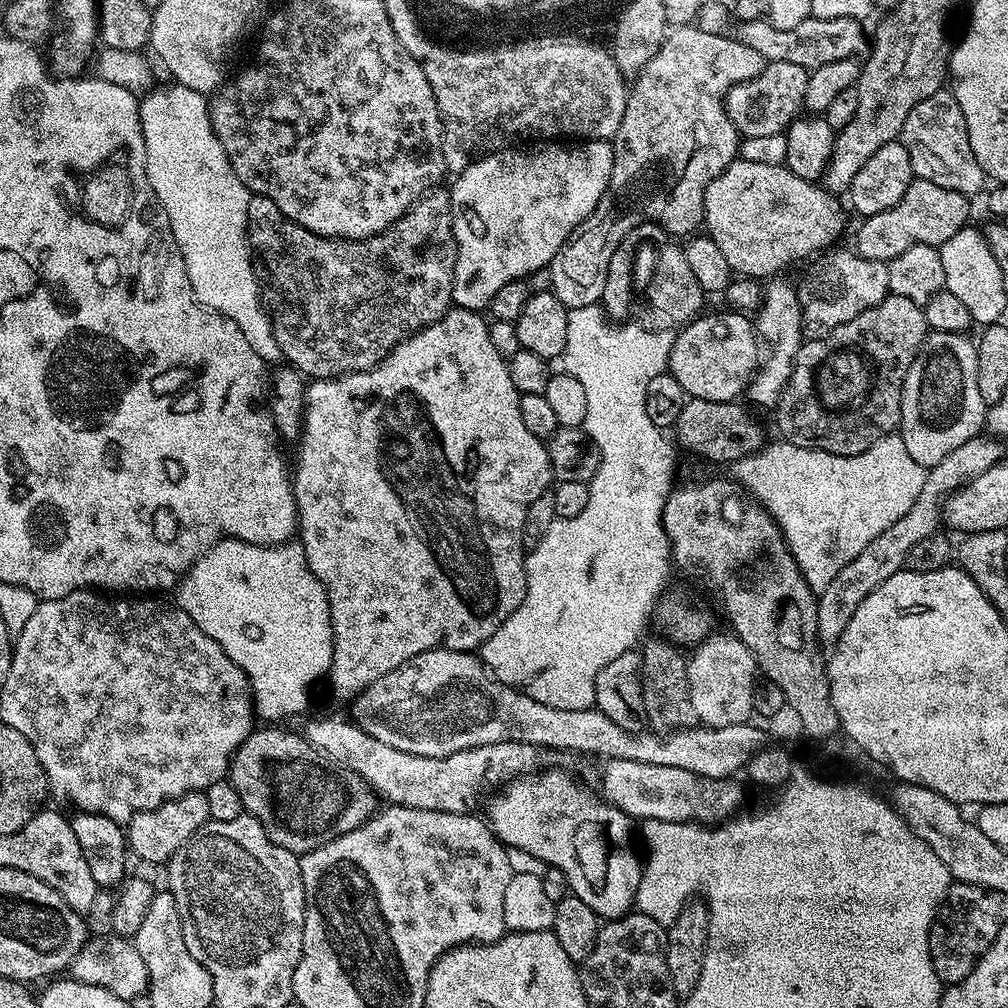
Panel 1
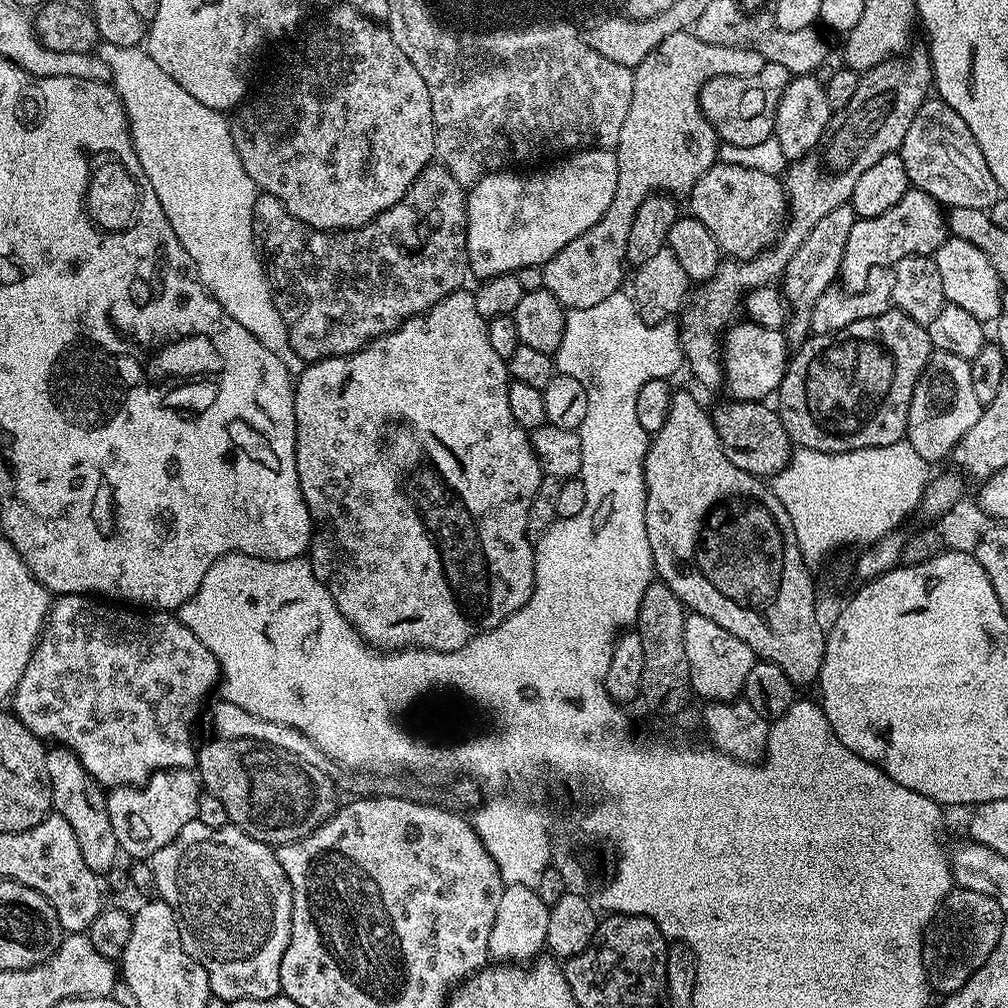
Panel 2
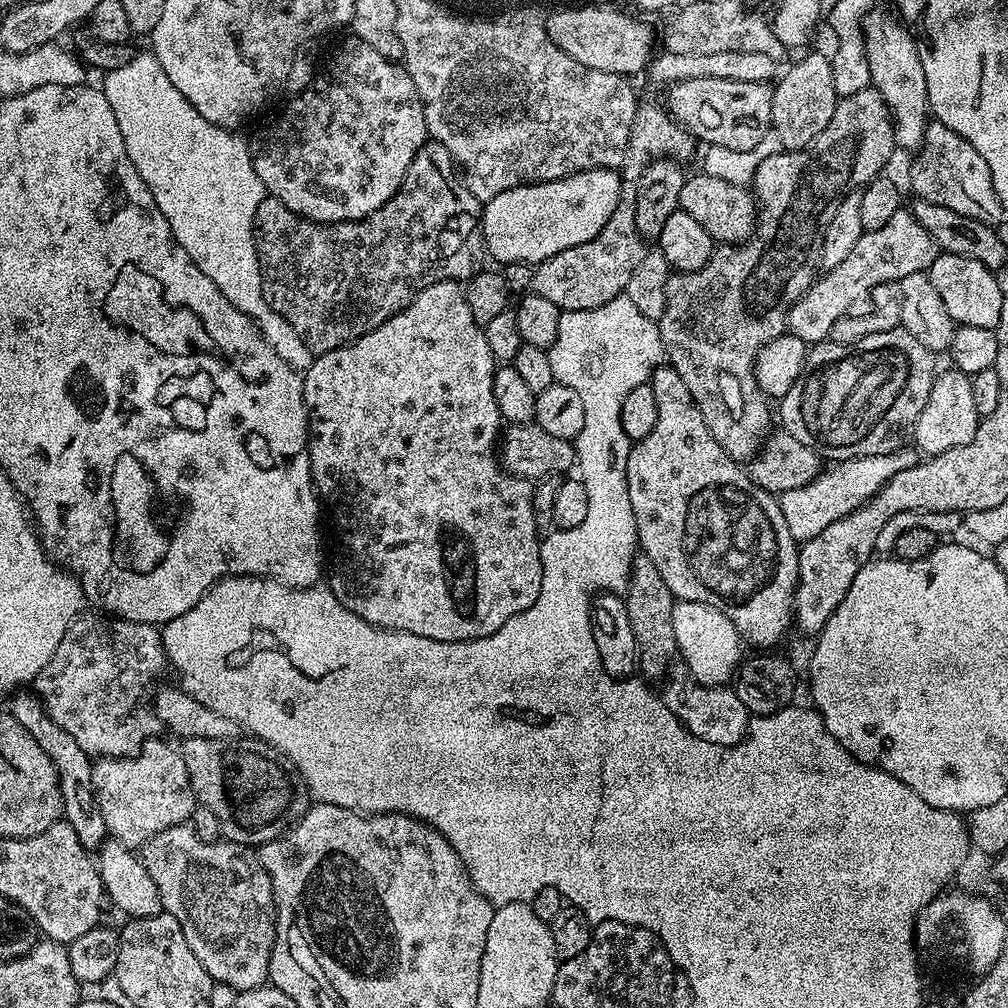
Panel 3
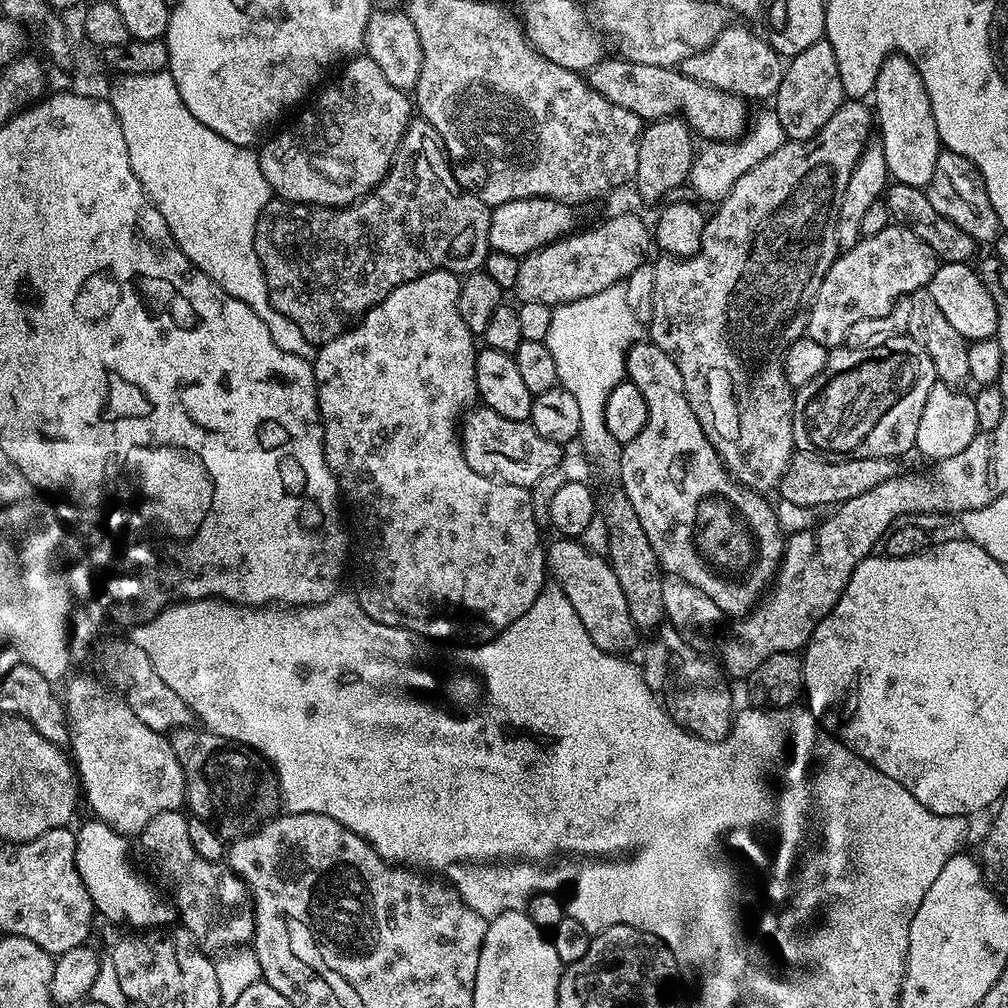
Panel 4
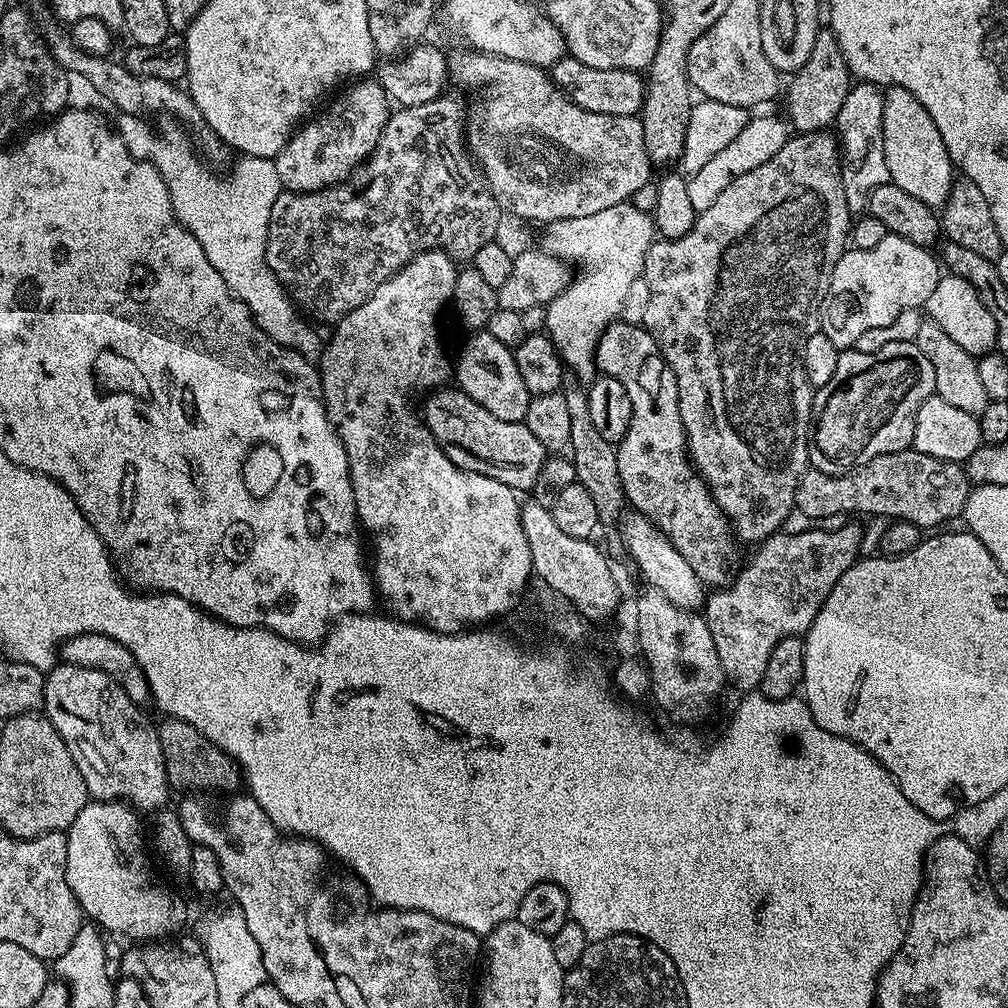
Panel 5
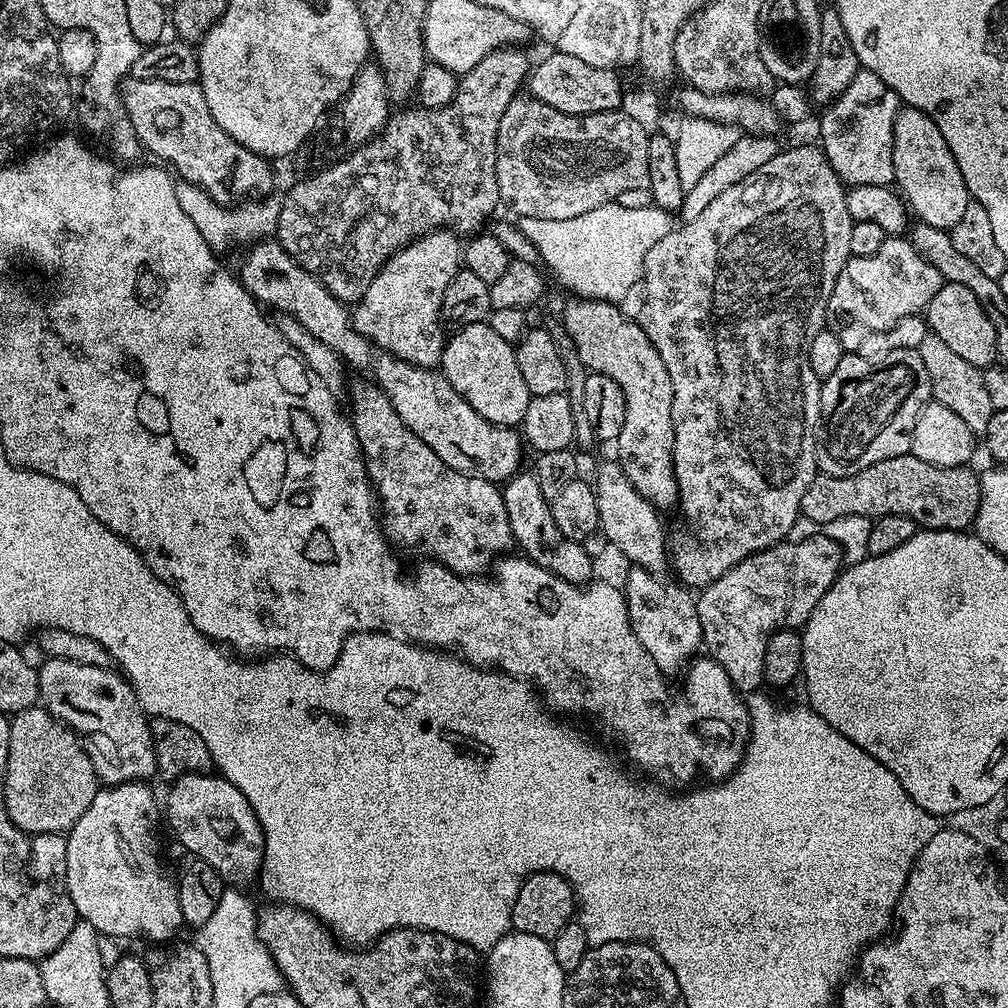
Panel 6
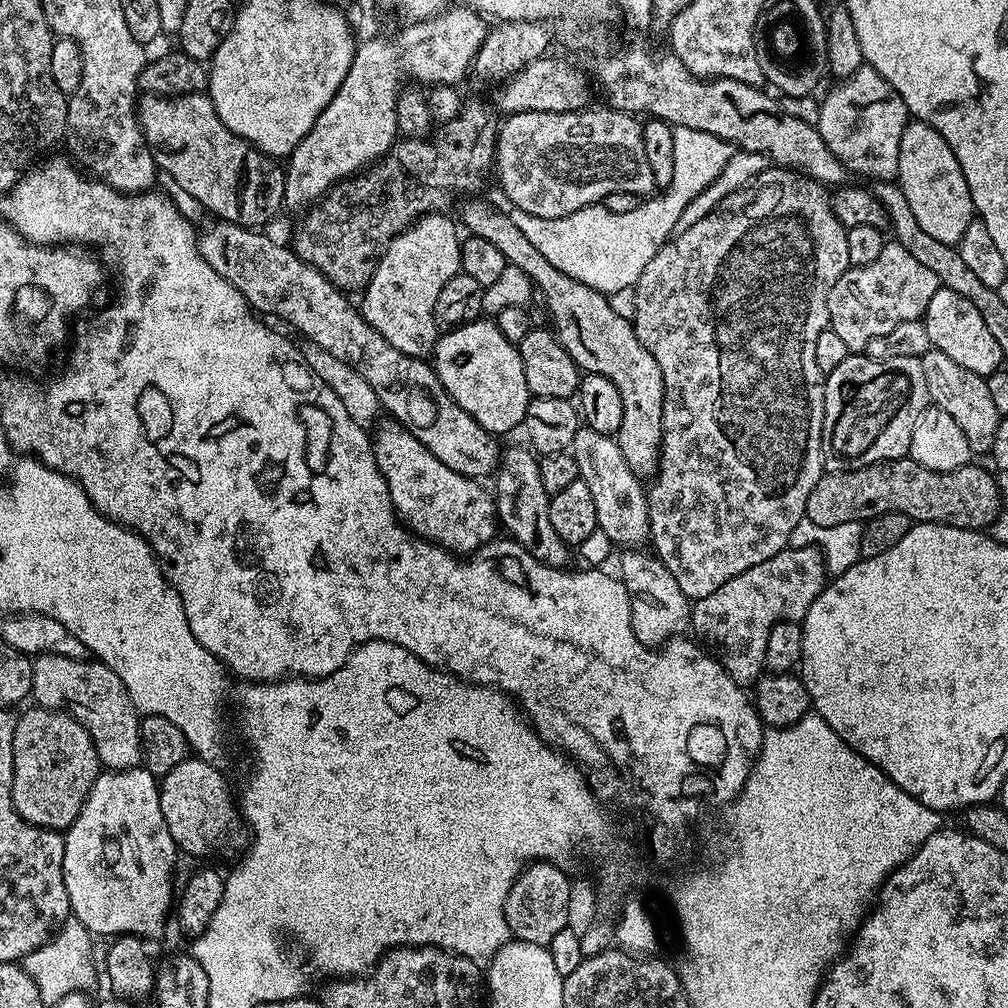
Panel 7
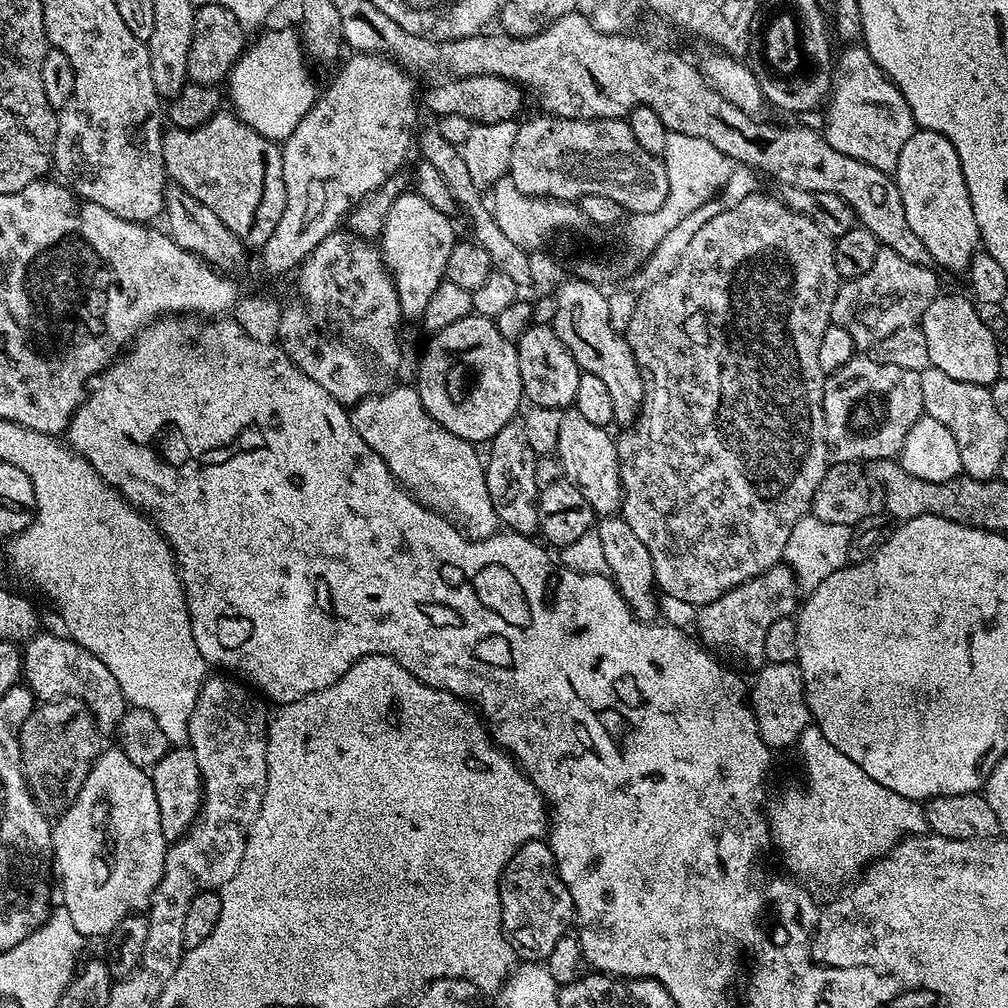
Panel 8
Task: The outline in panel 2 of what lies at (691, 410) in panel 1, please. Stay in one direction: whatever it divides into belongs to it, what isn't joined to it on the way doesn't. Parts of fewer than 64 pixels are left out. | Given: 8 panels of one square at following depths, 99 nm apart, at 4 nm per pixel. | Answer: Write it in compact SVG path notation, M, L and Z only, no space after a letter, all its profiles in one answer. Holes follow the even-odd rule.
M754 400L727 403L721 408L713 407L710 412L726 458L730 458L738 470L746 470L752 476L771 478L779 474L788 465L794 451L792 439L786 434L786 426L782 426L779 411L775 407L767 408L767 403Z

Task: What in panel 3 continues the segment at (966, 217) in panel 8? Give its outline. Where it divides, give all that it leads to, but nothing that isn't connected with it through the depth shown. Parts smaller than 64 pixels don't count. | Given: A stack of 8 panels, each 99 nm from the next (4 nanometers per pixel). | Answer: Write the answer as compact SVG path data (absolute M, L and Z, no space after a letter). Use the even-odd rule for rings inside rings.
M873 10L864 18L864 53L868 63L868 78L871 87L882 94L888 109L892 111L892 125L897 149L919 149L924 141L924 132L930 123L926 73L922 70L922 58L918 58L916 37L898 19L895 11Z

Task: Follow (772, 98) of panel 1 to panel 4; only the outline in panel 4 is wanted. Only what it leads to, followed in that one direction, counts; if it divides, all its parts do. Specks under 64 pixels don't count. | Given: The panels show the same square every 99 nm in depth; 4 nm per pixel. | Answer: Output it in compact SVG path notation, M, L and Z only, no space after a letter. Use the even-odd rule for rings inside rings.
M605 58L599 60L594 67L588 69L586 79L590 87L598 90L602 98L614 102L614 106L622 106L624 110L630 110L635 116L644 122L655 122L666 116L679 114L688 123L689 128L697 137L705 136L708 142L718 140L736 140L743 136L749 123L750 111L744 105L745 97L734 92L723 92L709 84L698 82L694 78L684 75L676 68L663 68L662 66L646 66L646 62L630 62L619 58Z

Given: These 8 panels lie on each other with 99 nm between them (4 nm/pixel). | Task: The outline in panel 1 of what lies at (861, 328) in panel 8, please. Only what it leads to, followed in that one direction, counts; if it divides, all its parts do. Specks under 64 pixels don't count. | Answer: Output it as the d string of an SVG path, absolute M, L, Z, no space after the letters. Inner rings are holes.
M914 178L910 186L906 186L906 194L890 206L890 210L882 210L882 214L863 217L856 232L855 251L867 260L889 261L898 258L902 250L910 250L910 246L919 244L945 244L958 230L969 223L968 215L972 208L969 197L958 194L958 190L946 190L946 186L937 186L935 182Z

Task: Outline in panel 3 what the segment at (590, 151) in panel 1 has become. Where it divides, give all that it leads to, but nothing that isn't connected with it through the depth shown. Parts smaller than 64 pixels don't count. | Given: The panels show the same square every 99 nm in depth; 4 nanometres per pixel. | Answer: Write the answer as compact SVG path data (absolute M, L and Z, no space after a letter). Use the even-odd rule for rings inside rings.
M591 168L563 176L541 184L519 184L516 188L502 190L494 198L483 205L480 230L482 244L497 260L500 266L506 264L541 264L562 250L570 250L570 246L582 246L582 242L590 242L610 222L610 214L620 205L622 176L614 168Z

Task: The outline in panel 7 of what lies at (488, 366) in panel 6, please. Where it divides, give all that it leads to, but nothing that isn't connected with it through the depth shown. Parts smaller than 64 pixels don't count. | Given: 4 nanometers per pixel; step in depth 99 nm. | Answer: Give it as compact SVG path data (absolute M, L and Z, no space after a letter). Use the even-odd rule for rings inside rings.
M491 319L472 320L445 331L436 341L434 367L449 398L462 410L466 410L466 414L470 414L470 418L477 420L487 432L501 434L500 432L508 432L511 428L519 429L523 425L530 393L526 386L526 374L522 370L520 349L496 329Z

